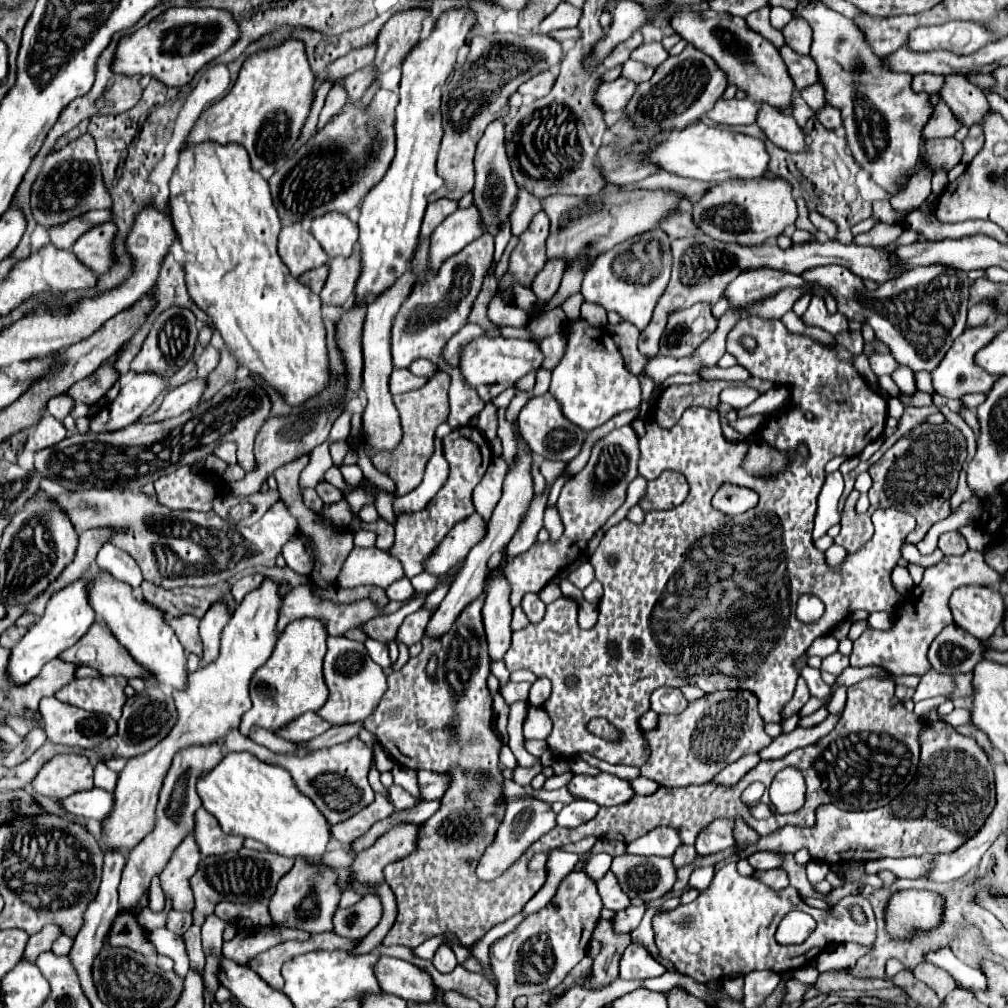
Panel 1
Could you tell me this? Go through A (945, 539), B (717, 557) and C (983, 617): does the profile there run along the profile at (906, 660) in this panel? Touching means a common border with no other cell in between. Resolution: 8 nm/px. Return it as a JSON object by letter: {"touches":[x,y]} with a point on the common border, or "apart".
{"A":{"touches":[956,555]},"B":{"touches":[898,605]},"C":{"touches":[960,587]}}

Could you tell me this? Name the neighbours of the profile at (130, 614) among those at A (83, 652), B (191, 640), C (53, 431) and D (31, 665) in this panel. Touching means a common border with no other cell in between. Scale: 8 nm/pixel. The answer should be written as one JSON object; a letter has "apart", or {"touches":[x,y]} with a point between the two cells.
{"A":{"touches":[124,647]},"B":{"touches":[176,636]},"C":"apart","D":{"touches":[88,601]}}

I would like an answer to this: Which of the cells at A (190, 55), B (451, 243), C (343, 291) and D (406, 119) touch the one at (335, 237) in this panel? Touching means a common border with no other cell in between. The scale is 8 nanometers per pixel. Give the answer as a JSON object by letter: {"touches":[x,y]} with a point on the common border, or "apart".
{"A":"apart","B":"apart","C":{"touches":[343,257]},"D":{"touches":[357,236]}}

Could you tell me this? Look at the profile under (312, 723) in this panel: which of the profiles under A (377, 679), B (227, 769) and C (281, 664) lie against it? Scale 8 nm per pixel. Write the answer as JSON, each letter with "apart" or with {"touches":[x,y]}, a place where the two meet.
{"A":{"touches":[324,719]},"B":"apart","C":{"touches":[294,719]}}

